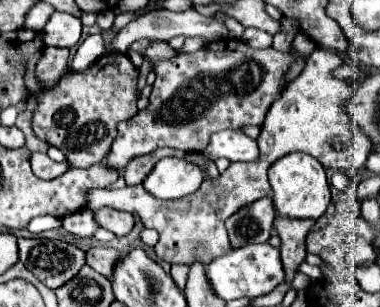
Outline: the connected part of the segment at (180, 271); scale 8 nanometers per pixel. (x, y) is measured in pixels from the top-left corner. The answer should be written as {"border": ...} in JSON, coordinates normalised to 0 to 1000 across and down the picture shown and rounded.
{"border":[[[455,860],[447,876],[447,899],[479,948],[495,909],[497,870],[479,860]]]}

